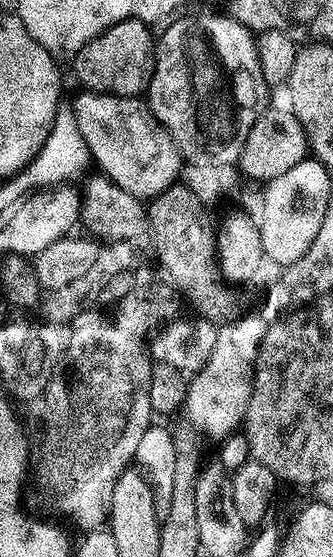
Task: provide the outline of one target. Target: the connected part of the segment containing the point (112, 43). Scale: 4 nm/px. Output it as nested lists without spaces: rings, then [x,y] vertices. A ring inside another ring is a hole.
[[[124,20],[99,34],[91,42],[79,50],[77,56],[72,57],[73,72],[77,80],[88,91],[104,92],[107,96],[135,96],[140,97],[148,89],[153,77],[153,54],[155,51],[154,33],[149,33],[150,25],[143,20]]]

